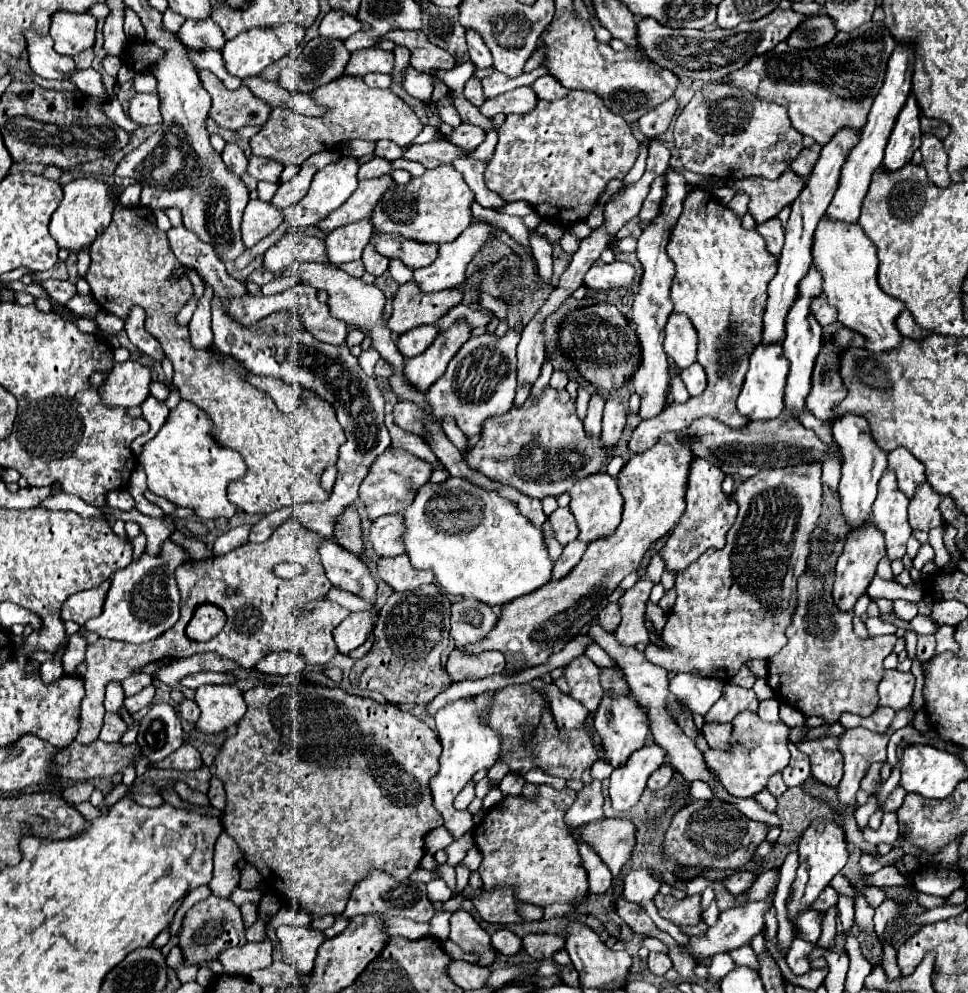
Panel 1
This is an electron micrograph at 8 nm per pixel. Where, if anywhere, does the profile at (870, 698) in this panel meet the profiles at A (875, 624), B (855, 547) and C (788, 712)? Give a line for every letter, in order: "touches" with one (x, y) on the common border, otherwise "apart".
A: touches (881, 635)
B: touches (835, 604)
C: touches (794, 707)

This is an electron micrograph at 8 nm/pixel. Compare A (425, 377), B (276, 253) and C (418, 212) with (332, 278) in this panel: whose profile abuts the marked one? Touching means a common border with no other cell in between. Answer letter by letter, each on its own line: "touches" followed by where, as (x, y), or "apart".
A: touches (408, 381)
B: touches (304, 261)
C: apart

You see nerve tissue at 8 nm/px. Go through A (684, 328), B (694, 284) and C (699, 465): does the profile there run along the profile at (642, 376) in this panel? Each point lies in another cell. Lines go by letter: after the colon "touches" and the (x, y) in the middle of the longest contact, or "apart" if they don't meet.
A: touches (664, 337)
B: touches (667, 252)
C: apart

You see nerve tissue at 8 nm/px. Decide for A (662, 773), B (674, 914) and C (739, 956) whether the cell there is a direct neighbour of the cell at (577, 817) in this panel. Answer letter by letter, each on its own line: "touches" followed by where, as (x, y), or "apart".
A: apart
B: apart
C: apart

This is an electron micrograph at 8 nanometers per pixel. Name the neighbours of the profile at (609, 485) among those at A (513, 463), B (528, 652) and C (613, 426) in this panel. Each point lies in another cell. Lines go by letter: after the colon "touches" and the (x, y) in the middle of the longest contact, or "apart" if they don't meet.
A: touches (581, 478)
B: touches (620, 515)
C: apart

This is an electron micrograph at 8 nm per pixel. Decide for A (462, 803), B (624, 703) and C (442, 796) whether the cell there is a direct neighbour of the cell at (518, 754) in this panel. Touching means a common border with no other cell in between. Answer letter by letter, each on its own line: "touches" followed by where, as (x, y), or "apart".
A: apart
B: touches (592, 722)
C: touches (491, 728)

